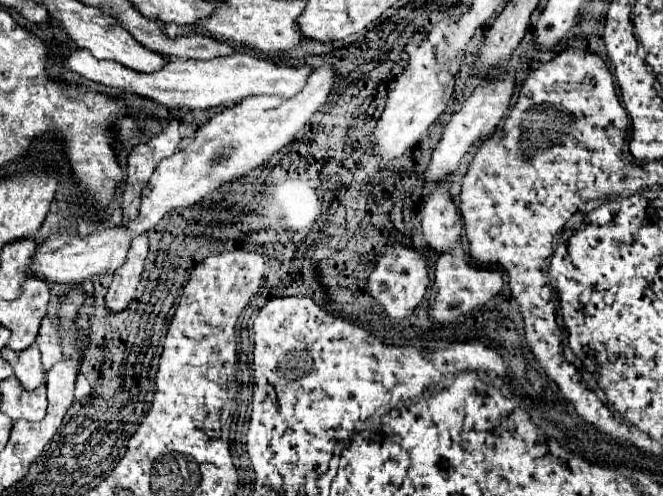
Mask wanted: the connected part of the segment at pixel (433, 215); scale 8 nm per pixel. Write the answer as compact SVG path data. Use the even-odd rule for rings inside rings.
M446 182L438 184L424 200L422 232L438 254L444 254L462 236L462 220Z

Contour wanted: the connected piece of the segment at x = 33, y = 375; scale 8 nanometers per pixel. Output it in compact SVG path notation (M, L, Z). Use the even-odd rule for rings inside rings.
M36 344L18 354L14 354L14 350L10 350L10 348L4 348L2 358L12 366L14 376L18 378L18 382L24 390L34 390L46 382L46 378L42 374L42 362L40 362Z

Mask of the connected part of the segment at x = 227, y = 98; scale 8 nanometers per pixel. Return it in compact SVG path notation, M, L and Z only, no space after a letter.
M76 50L66 58L66 66L80 76L104 84L108 88L116 88L122 92L134 92L144 98L150 98L168 108L190 108L190 110L206 110L212 106L234 106L248 96L258 94L278 94L284 98L292 98L298 94L308 76L314 72L314 66L284 66L274 64L264 58L248 56L248 54L234 54L230 58L214 58L210 62L200 60L180 60L176 58L168 66L164 66L158 74L138 74L134 70L126 70L118 62L112 60L96 60L88 50Z

